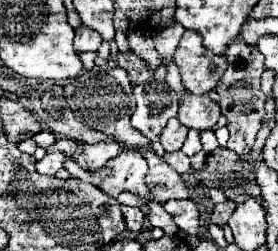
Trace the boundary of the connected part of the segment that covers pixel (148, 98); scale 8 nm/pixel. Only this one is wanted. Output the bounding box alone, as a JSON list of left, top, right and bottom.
[131,80,179,156]

